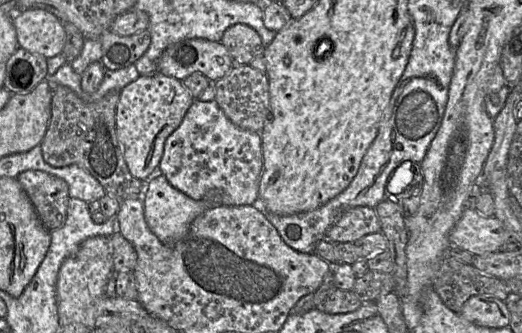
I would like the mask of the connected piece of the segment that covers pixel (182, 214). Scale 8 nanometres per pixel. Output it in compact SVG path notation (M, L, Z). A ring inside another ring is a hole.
M164 175L148 182L144 200L144 216L149 229L164 244L172 246L182 240L189 232L192 222L207 210L219 206L219 194L211 190L202 200L194 200L174 188Z

